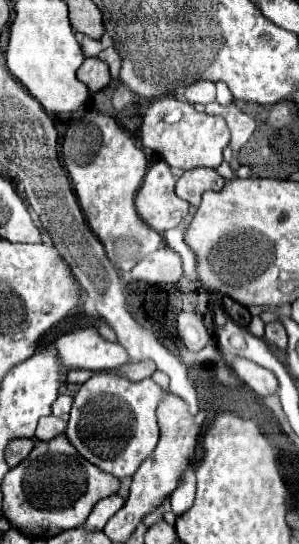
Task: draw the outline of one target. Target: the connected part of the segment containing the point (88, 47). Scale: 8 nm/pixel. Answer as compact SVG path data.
M88 36L82 40L82 52L84 52L84 56L98 56L102 50L104 50L104 46L102 46L100 40L92 40Z

